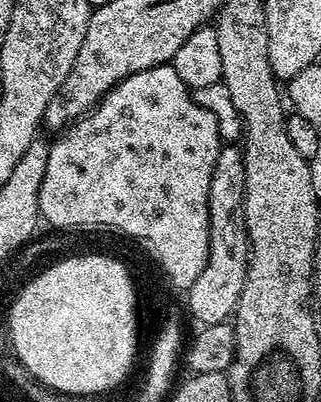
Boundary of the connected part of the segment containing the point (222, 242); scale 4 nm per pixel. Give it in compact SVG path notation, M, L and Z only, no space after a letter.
M223 146L218 152L216 158L216 166L212 170L212 182L208 186L208 218L210 219L210 245L208 246L208 262L204 266L204 270L200 274L200 278L196 278L196 282L192 282L192 286L185 293L186 304L190 307L190 312L199 321L199 325L205 326L207 324L224 324L227 323L234 315L234 309L237 308L240 302L240 294L244 290L244 282L246 281L246 267L250 261L250 239L246 233L246 219L244 218L244 210L242 209L242 203L246 197L246 182L245 182L245 170L244 170L244 158L242 157L241 147L238 146Z

